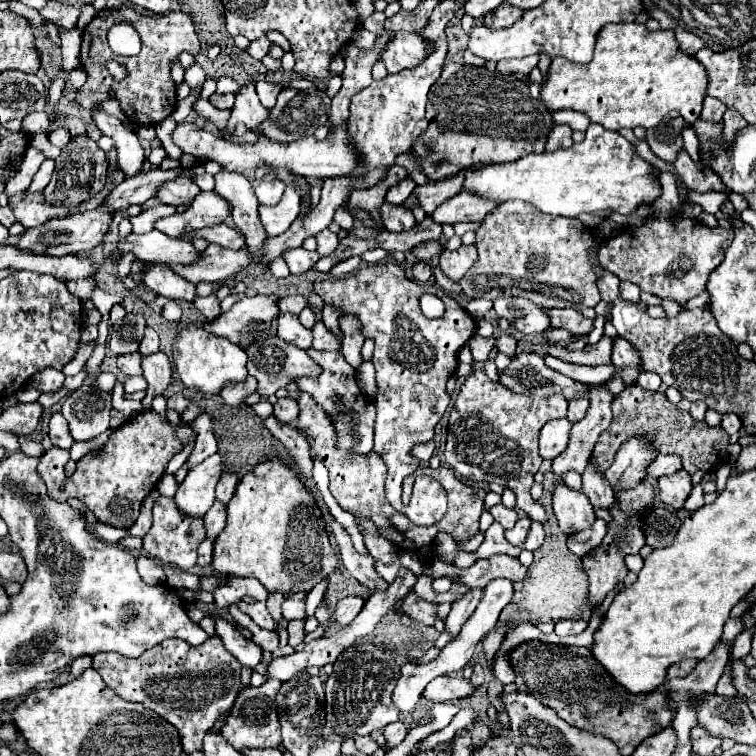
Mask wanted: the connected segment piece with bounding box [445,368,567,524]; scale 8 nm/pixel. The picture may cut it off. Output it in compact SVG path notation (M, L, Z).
M477 368L465 378L455 398L455 408L449 416L445 462L461 478L467 478L471 482L497 482L505 488L511 488L517 496L517 508L527 512L531 520L545 524L547 512L543 504L533 500L529 494L533 486L533 476L543 462L543 458L537 452L537 440L543 424L547 424L553 418L565 416L565 396L543 398L513 394L499 382L489 380L483 368Z

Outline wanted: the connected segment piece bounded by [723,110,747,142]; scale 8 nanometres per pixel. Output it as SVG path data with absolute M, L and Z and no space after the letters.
M727 110L727 112L725 112L723 122L725 122L723 134L725 134L725 140L727 140L727 142L733 140L733 134L735 134L737 130L741 130L741 128L747 126L747 124L745 124L745 118L739 116L739 112L733 112L733 110Z

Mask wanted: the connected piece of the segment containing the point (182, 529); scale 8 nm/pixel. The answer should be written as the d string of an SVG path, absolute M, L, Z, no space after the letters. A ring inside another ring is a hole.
M159 496L155 506L153 506L153 526L143 538L143 552L165 564L165 566L175 566L181 570L189 570L197 564L197 546L205 540L205 524L203 518L193 518L193 516L181 516L177 512L177 506L173 504L173 498Z

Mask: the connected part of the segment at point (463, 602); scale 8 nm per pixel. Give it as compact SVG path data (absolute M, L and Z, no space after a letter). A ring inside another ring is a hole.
M475 588L475 590L469 590L469 594L465 594L461 600L453 602L453 608L451 608L451 612L447 616L447 622L445 622L445 628L453 634L453 638L457 636L457 632L461 630L461 626L465 624L465 620L477 608L481 596L483 596L483 588Z

